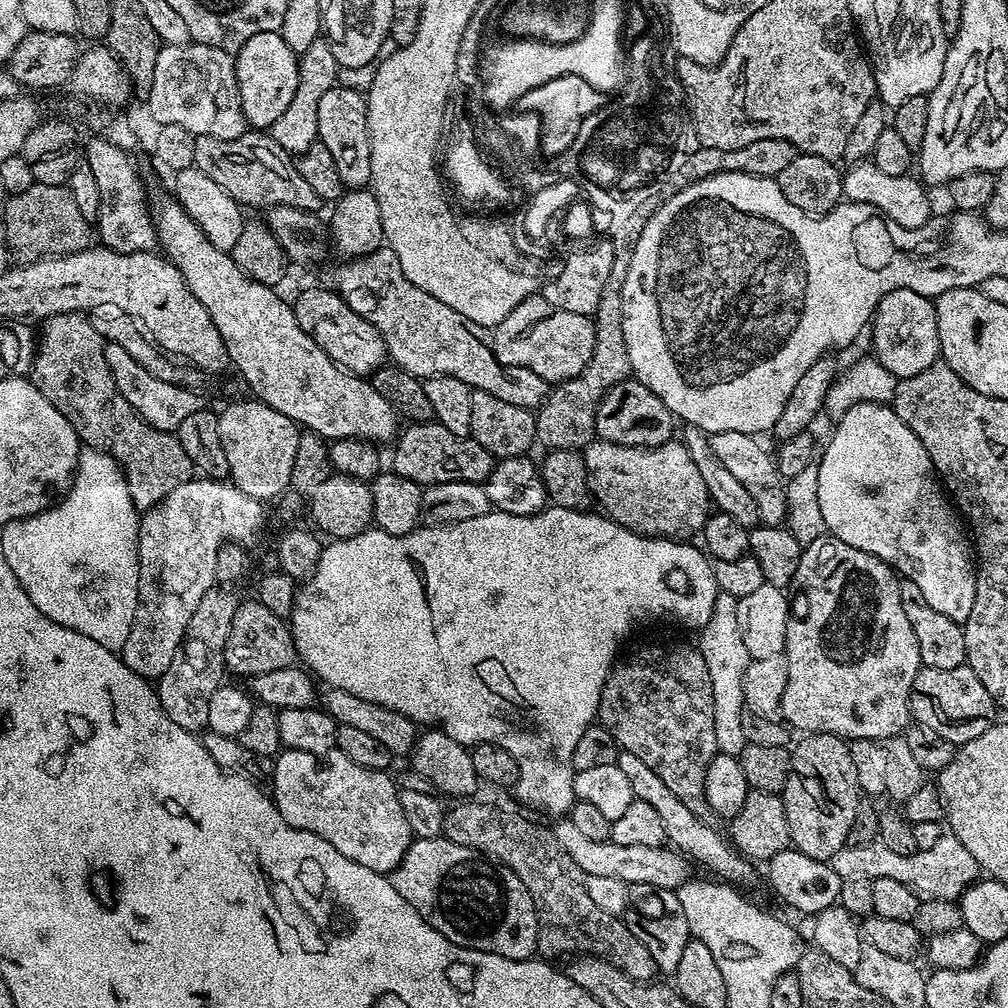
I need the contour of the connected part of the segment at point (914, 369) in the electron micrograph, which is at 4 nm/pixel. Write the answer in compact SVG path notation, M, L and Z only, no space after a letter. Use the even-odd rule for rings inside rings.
M896 288L880 300L870 326L873 355L897 379L914 377L940 356L935 303L909 288Z

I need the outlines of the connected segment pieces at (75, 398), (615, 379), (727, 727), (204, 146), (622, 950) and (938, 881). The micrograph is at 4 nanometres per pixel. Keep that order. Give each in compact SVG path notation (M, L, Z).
M67 312L57 316L47 317L43 321L44 333L41 331L38 336L38 347L36 357L32 363L30 379L33 384L50 398L50 402L74 426L81 445L89 448L96 448L99 452L105 452L115 458L124 470L124 477L130 486L130 498L137 510L153 508L170 490L182 482L193 479L194 469L186 450L182 450L180 439L171 432L163 432L154 426L150 426L118 394L118 386L114 386L114 374L110 374L110 366L106 366L106 354L104 353L105 340L90 326L87 315L79 312Z
M618 258L614 262L614 266L610 270L610 278L606 278L606 290L602 290L602 302L598 302L598 310L594 317L594 323L596 325L596 341L594 342L594 350L592 351L592 357L590 362L586 366L586 370L582 370L582 374L578 374L573 380L566 380L562 384L555 385L548 393L548 399L540 405L538 411L535 413L536 418L536 439L542 445L545 444L545 449L551 450L553 448L570 448L573 450L583 449L584 445L591 444L596 436L596 408L600 404L600 399L604 397L604 393L613 388L615 384L621 384L622 381L629 379L632 376L632 367L630 366L630 354L626 354L626 334L622 334L622 294L620 293L620 287L624 284L626 278L626 264L623 259Z
M720 592L714 602L714 610L707 621L700 628L700 641L698 647L702 658L706 662L706 670L710 670L710 686L714 698L714 738L717 749L725 756L739 757L746 743L746 724L744 728L744 675L750 663L750 657L746 648L746 642L742 640L742 630L738 630L738 610L736 609L737 599L730 594Z
M245 130L238 138L229 140L197 136L194 142L193 165L198 170L202 170L202 174L214 178L214 182L218 182L218 186L222 186L222 190L226 190L230 198L234 198L240 205L247 206L249 209L252 207L267 210L278 206L290 206L303 212L316 214L319 213L319 208L322 208L322 201L318 198L318 194L314 194L314 189L303 180L302 174L298 174L290 153L282 146L278 146L278 142L274 142L271 135L263 131Z
M456 802L453 808L449 807L444 814L444 834L443 839L450 842L458 842L458 846L466 846L472 848L475 852L480 853L481 856L493 861L504 864L510 870L514 870L514 874L518 874L518 878L522 882L522 886L526 886L526 890L530 894L530 898L534 902L536 907L536 913L538 914L538 926L540 927L540 937L536 940L536 947L539 955L544 958L552 958L548 956L564 956L563 958L571 957L573 954L583 954L586 956L597 956L602 958L606 962L610 962L615 968L620 969L630 978L635 980L642 980L645 982L653 979L652 975L657 975L658 969L654 958L650 954L650 950L646 950L646 946L642 946L642 942L638 942L638 938L634 938L634 934L630 934L630 930L625 926L623 919L614 914L606 914L606 910L601 910L593 900L590 898L590 894L586 894L586 882L584 881L584 871L578 866L578 862L574 862L574 858L570 858L570 854L566 854L566 850L562 850L560 843L556 841L556 833L551 827L543 828L540 824L535 824L532 820L527 820L524 816L515 816L512 812L503 812L500 808L495 808L492 804L472 804L476 802Z
M951 834L938 838L930 850L913 850L909 853L895 852L879 842L862 846L847 843L842 850L838 850L838 854L832 856L830 863L832 869L844 880L894 878L902 882L902 886L910 886L919 900L959 901L964 891L976 883L982 872L974 854L970 854L960 839Z

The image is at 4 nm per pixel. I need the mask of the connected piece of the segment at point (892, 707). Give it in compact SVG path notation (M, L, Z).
M825 534L803 545L799 584L804 591L804 617L789 619L782 653L788 659L788 685L780 699L783 723L801 728L804 734L829 732L849 742L883 742L901 735L910 723L908 699L922 665L918 637L906 619L906 610L902 610L897 573L874 554Z

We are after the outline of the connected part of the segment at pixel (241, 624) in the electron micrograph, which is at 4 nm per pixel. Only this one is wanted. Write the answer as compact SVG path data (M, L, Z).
M245 599L238 606L238 610L234 610L230 638L226 638L224 647L227 671L251 678L270 674L270 670L293 667L297 659L296 644L292 641L292 629L286 623L285 617L274 614L274 610L266 610L266 606L262 606L259 599L251 599Z

